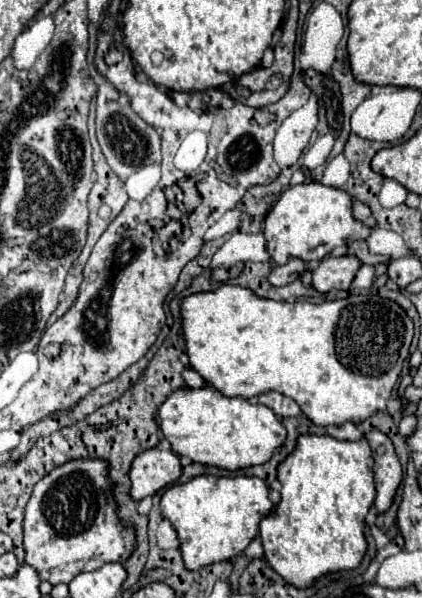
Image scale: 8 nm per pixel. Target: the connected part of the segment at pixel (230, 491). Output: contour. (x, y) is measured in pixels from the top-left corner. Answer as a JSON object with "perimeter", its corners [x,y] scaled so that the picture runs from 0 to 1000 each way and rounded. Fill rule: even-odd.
{"perimeter":[[[469,794],[445,808],[408,811],[379,834],[379,855],[417,885],[431,935],[455,955],[569,928],[611,895],[616,871],[645,858],[645,851],[649,844],[635,834],[635,811],[616,798],[597,794]]]}

